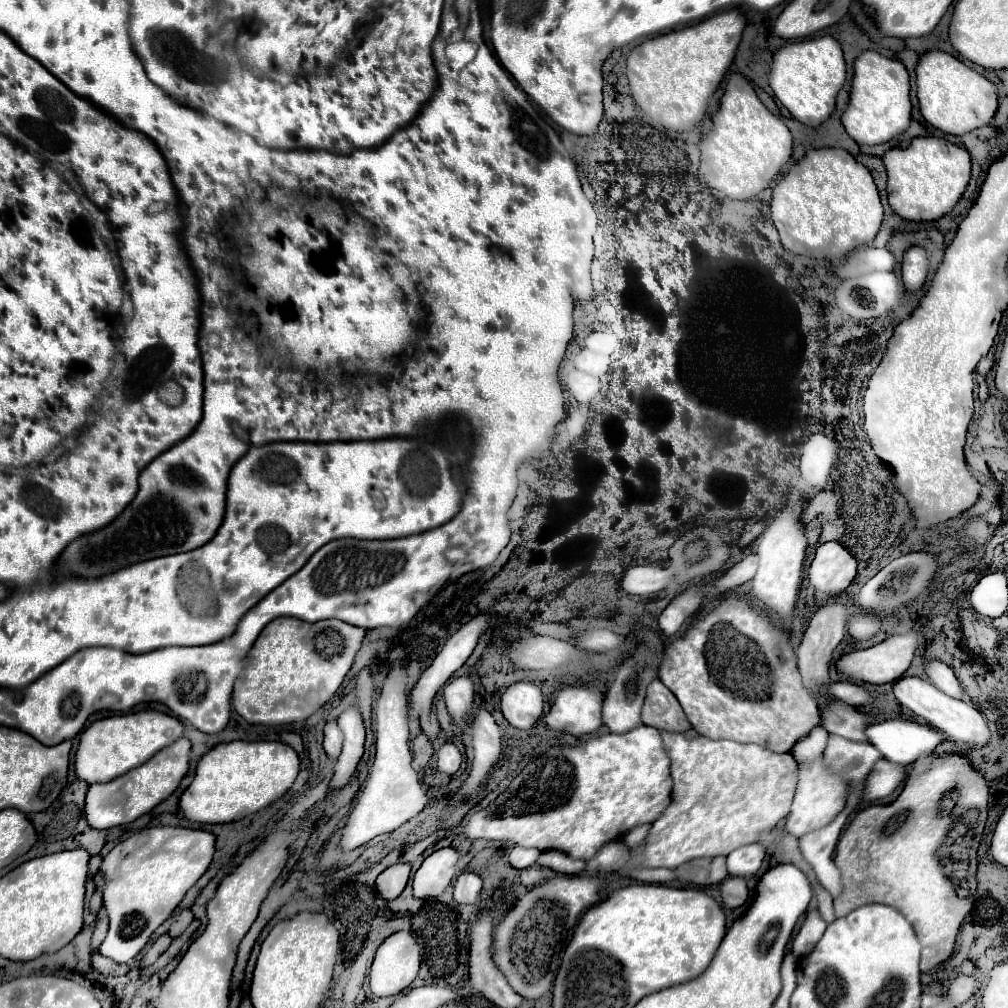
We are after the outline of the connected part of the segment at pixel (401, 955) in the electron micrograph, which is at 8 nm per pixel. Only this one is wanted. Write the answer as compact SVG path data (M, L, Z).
M408 931L392 933L382 941L370 969L370 989L378 997L404 991L418 975L420 947Z

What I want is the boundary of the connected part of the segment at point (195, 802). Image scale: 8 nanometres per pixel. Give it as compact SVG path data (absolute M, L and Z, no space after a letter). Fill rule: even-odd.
M232 741L210 749L198 763L194 781L180 797L180 811L194 823L240 821L278 801L300 771L296 751L278 741Z

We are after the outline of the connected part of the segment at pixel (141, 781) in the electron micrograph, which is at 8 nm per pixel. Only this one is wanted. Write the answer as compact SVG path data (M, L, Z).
M182 737L176 743L172 743L170 747L164 747L162 751L158 751L144 765L140 765L108 783L90 785L90 789L86 793L86 805L84 805L88 825L94 829L110 829L116 825L132 823L140 815L150 813L158 803L168 799L178 789L182 777L188 773L190 747L192 747L192 743L186 737Z

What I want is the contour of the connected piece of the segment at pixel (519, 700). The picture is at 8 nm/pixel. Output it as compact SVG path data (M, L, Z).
M518 681L510 685L500 699L504 719L516 729L532 729L542 715L542 693L530 681Z

